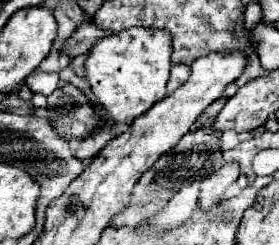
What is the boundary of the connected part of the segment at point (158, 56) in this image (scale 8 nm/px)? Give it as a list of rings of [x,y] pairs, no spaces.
[[[122,30],[98,40],[98,44],[92,48],[84,66],[86,80],[90,82],[100,104],[116,122],[132,124],[136,116],[144,114],[168,94],[166,84],[170,76],[170,56],[172,42],[166,30]]]

